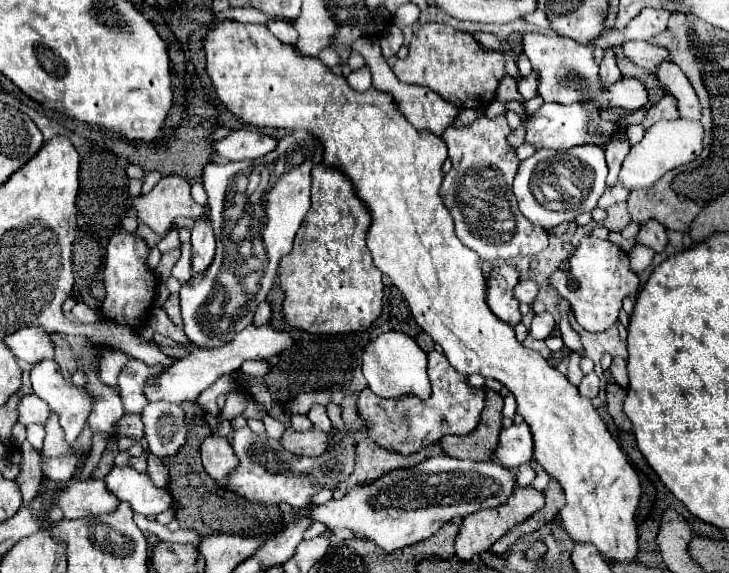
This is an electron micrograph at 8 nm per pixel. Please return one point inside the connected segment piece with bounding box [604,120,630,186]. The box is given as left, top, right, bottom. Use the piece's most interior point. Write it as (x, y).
(616, 150)

